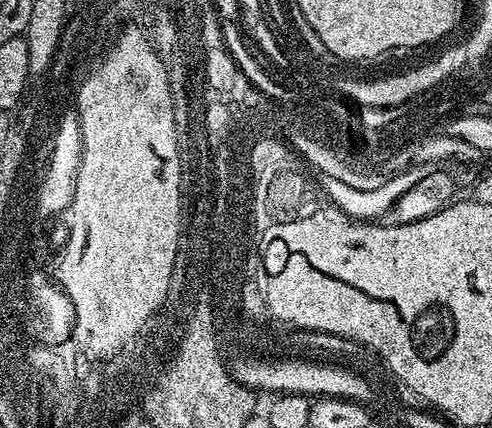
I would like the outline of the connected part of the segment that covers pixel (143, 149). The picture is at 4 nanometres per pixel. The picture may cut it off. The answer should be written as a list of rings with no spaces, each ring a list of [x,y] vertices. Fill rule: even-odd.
[[[133,41],[124,44],[122,50],[116,51],[112,59],[106,61],[102,74],[93,80],[83,81],[79,85],[80,93],[74,97],[76,112],[80,115],[82,146],[79,168],[76,174],[76,192],[72,196],[70,207],[70,227],[67,243],[60,253],[60,269],[54,272],[59,285],[72,292],[74,307],[80,308],[80,340],[82,346],[92,348],[92,352],[116,352],[140,323],[144,316],[160,304],[160,296],[164,296],[164,284],[168,282],[168,271],[173,267],[172,253],[176,248],[176,144],[172,141],[172,108],[168,108],[168,87],[164,85],[164,75],[156,65],[156,58],[150,50]]]

